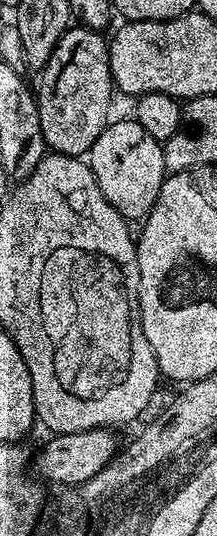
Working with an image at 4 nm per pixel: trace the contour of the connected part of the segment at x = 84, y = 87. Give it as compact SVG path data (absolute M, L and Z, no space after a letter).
M69 27L58 40L54 51L40 70L41 86L36 86L35 96L39 111L39 127L43 131L46 146L52 152L62 153L68 157L84 158L89 149L99 139L99 135L109 124L111 114L109 108L113 105L115 86L109 70L109 46L106 38L98 30L84 27Z

